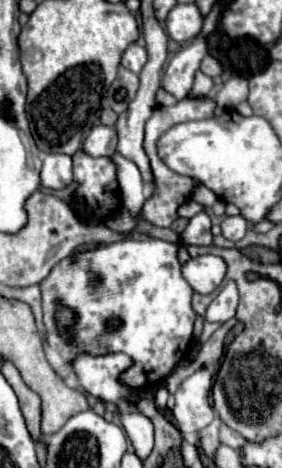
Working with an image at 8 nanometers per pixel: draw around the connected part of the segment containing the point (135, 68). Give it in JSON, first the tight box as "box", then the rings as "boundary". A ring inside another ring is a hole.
{"box":[121,43,147,73],"boundary":[[[131,43],[123,51],[123,57],[121,57],[121,65],[133,73],[139,73],[143,69],[145,61],[147,61],[147,51],[143,47],[139,47],[137,43]]]}

